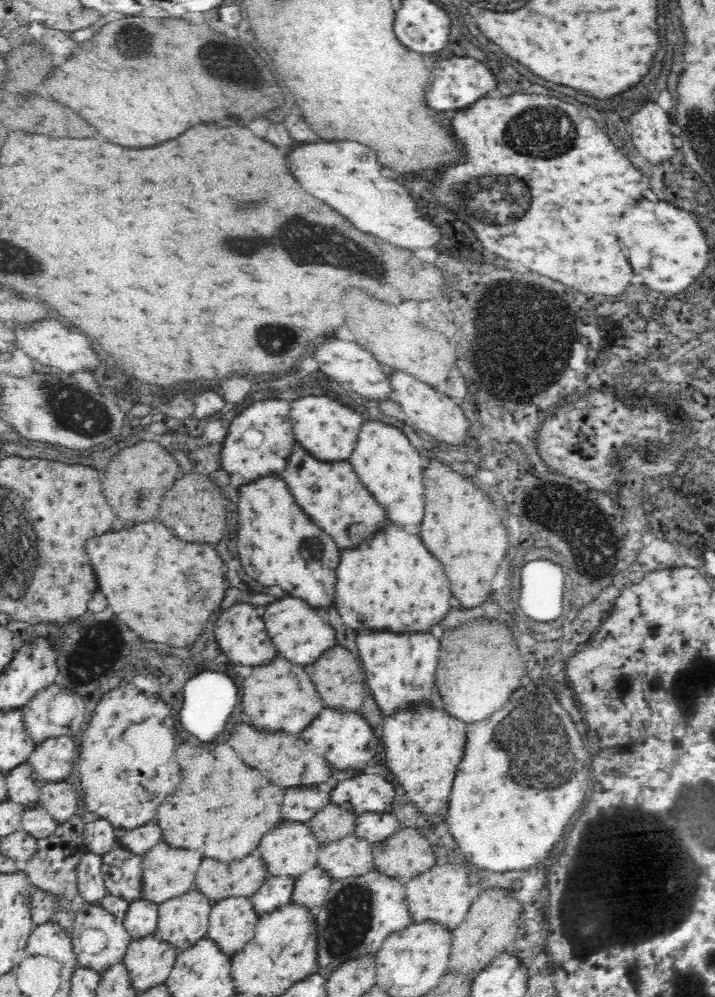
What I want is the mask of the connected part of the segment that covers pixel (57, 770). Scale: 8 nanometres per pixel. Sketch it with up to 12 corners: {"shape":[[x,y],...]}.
{"shape":[[58,736],[34,748],[28,763],[45,782],[75,772],[76,743]]}

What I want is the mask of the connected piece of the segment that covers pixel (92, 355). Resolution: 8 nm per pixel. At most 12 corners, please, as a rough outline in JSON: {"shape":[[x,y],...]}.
{"shape":[[58,320],[14,326],[18,348],[66,376],[96,372],[100,358]]}

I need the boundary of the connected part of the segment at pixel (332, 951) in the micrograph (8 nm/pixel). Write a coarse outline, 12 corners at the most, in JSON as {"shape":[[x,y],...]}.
{"shape":[[335,879],[316,914],[318,975],[412,923],[404,881]]}

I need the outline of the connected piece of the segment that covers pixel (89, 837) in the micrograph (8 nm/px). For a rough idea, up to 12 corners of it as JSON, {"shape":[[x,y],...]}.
{"shape":[[106,820],[85,824],[86,852],[101,857],[119,846]]}

